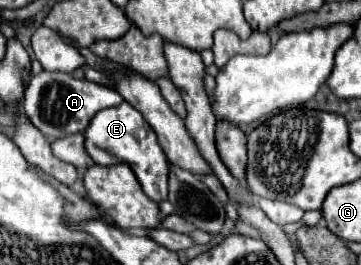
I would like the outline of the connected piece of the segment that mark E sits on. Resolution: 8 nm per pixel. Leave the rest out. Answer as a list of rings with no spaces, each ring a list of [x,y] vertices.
[[[121,103],[119,107],[111,107],[99,111],[89,123],[85,131],[85,149],[91,155],[93,163],[97,165],[113,165],[113,163],[127,163],[133,173],[137,175],[145,195],[153,201],[165,201],[168,197],[169,159],[161,149],[155,131],[143,119],[143,115],[131,107],[129,103]]]

